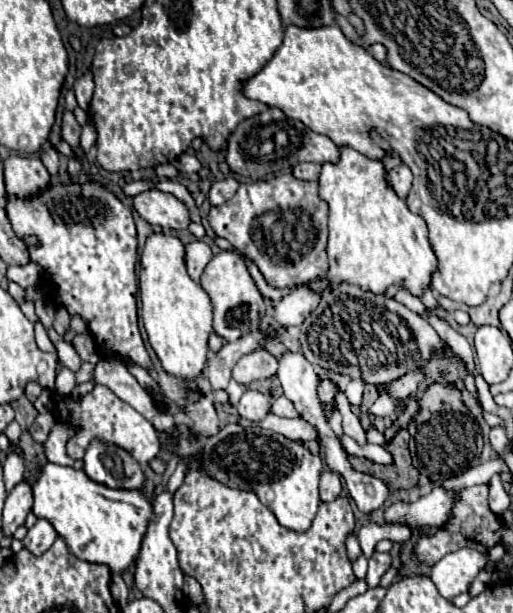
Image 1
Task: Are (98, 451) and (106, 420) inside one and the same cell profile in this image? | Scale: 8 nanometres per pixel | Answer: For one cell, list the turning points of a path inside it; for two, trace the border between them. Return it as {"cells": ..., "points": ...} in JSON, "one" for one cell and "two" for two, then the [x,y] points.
{"cells":"two","points":[[82,460],[90,443],[93,440],[99,439],[101,442],[114,444],[126,450],[142,465]]}

